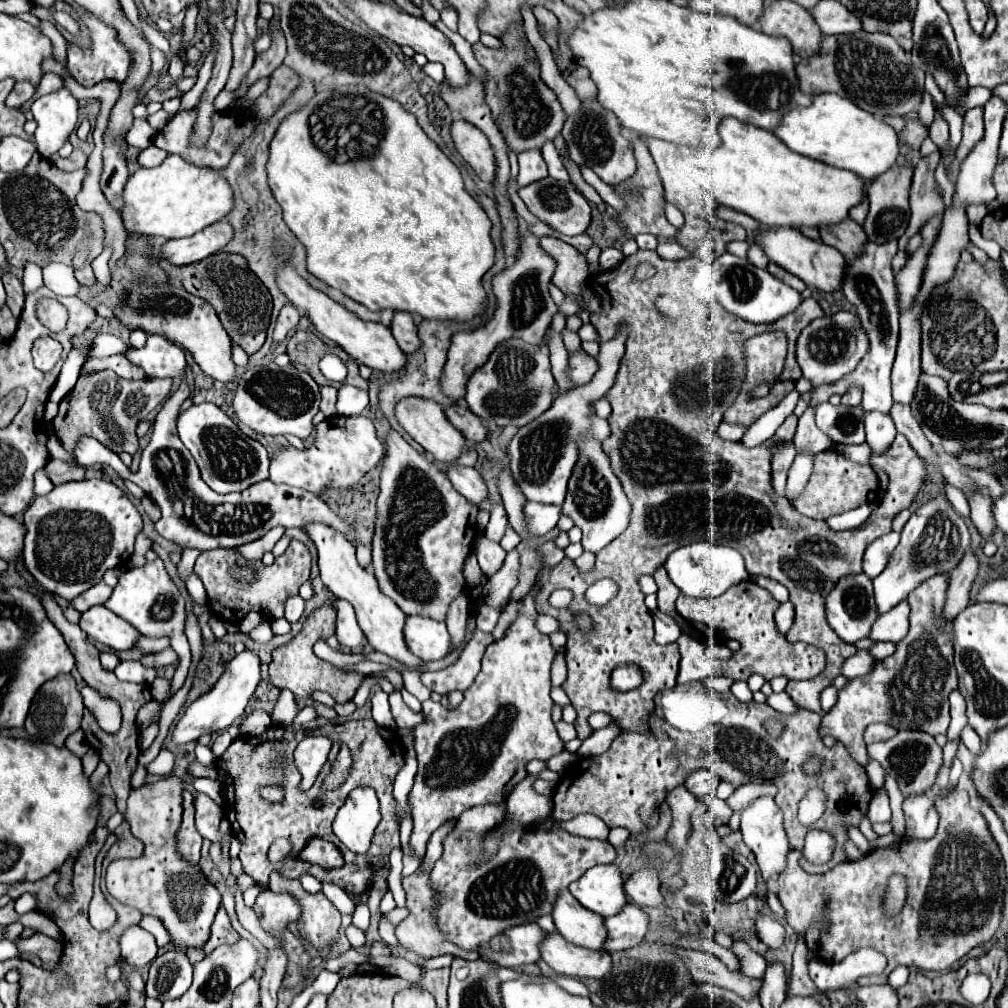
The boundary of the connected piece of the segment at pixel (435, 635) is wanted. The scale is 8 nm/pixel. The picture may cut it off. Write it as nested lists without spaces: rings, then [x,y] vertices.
[[[408,617],[404,635],[408,649],[422,661],[436,661],[450,653],[450,633],[440,621],[428,617]]]

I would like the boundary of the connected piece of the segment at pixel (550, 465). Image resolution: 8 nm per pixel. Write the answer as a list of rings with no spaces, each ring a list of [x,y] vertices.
[[[622,327],[614,339],[600,343],[600,355],[596,357],[600,369],[594,375],[594,381],[590,381],[582,389],[578,387],[578,389],[570,389],[570,391],[560,393],[546,413],[542,413],[532,423],[520,427],[520,431],[510,441],[510,445],[508,445],[510,471],[512,471],[514,481],[520,485],[522,493],[528,497],[528,501],[562,505],[562,501],[566,497],[568,479],[570,479],[574,463],[578,459],[578,437],[582,433],[586,433],[586,429],[590,429],[596,439],[610,437],[608,421],[604,421],[596,415],[590,415],[588,403],[600,399],[614,385],[618,365],[624,355],[626,337],[628,337],[628,331]]]

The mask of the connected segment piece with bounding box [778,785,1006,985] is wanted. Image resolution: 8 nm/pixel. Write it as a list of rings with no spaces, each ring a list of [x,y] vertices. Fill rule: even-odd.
[[[938,785],[932,787],[934,799],[938,799],[938,813],[940,825],[932,839],[926,841],[912,841],[902,839],[894,847],[874,849],[868,851],[858,861],[846,861],[836,865],[824,875],[810,875],[798,865],[798,855],[792,851],[788,855],[788,869],[778,877],[778,899],[786,909],[786,921],[796,932],[807,932],[812,923],[820,923],[824,913],[824,929],[818,943],[818,955],[826,963],[840,963],[852,951],[862,947],[872,947],[886,955],[888,967],[882,975],[864,977],[864,985],[884,985],[888,975],[898,967],[916,967],[922,971],[946,971],[952,963],[964,957],[976,945],[986,943],[992,939],[1000,925],[1002,915],[1002,895],[1006,891],[1006,875],[1004,875],[1004,861],[1000,849],[990,837],[986,819],[980,811],[970,807],[970,795],[964,789],[950,789],[942,791]],[[900,873],[906,879],[906,905],[902,913],[896,917],[886,917],[882,913],[882,893],[886,893],[888,879]]]

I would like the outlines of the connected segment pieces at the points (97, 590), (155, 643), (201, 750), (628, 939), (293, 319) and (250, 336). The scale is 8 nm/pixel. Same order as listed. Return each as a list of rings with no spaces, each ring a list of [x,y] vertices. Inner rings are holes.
[[[98,583],[98,585],[94,585],[92,589],[88,589],[86,593],[82,593],[80,597],[76,597],[74,601],[72,601],[72,605],[78,609],[78,611],[86,611],[86,609],[90,609],[90,607],[94,607],[94,605],[104,605],[106,601],[108,601],[108,597],[110,597],[110,593],[112,593],[112,587],[108,587],[106,583]]]
[[[140,637],[136,647],[140,647],[144,653],[158,653],[158,651],[162,651],[164,647],[170,647],[170,643],[168,643],[168,639],[166,639],[166,637],[160,637],[160,639]]]
[[[196,745],[196,759],[198,759],[198,763],[202,763],[202,765],[214,765],[216,755],[210,751],[210,747]]]
[[[628,905],[618,915],[606,917],[604,923],[608,929],[606,949],[612,953],[638,945],[648,931],[650,917],[638,905]]]
[[[286,303],[278,315],[278,321],[276,321],[276,327],[274,327],[274,341],[284,341],[284,337],[288,335],[290,329],[294,329],[298,325],[298,319],[300,319],[300,311],[292,305],[292,303]]]
[[[218,253],[218,255],[206,257],[200,263],[190,263],[182,267],[170,265],[170,261],[162,259],[158,261],[158,265],[166,271],[168,277],[182,283],[182,287],[188,293],[204,297],[214,307],[230,339],[236,345],[240,345],[248,355],[256,353],[264,345],[266,329],[268,329],[270,313],[272,313],[272,295],[262,285],[262,281],[258,281],[258,277],[250,273],[250,267],[242,255]]]

